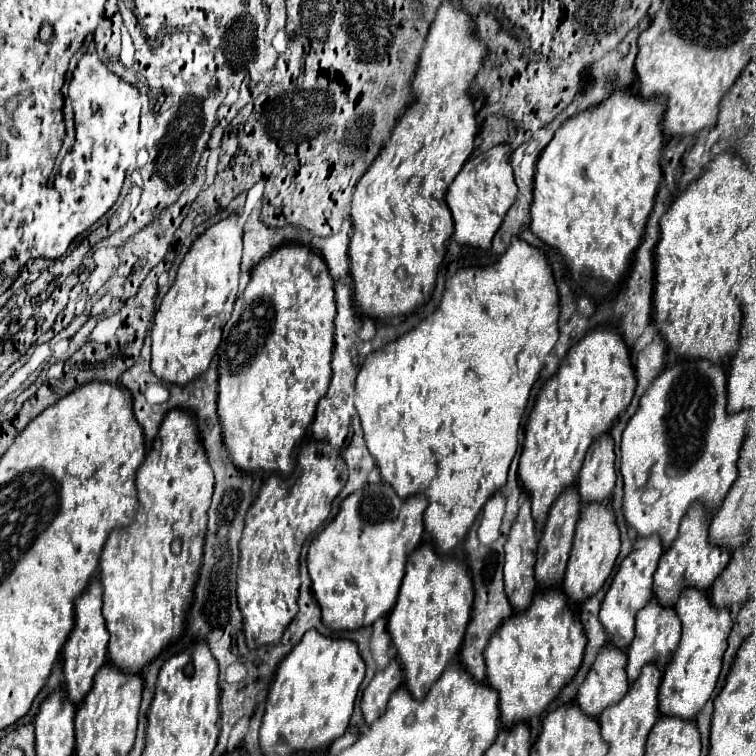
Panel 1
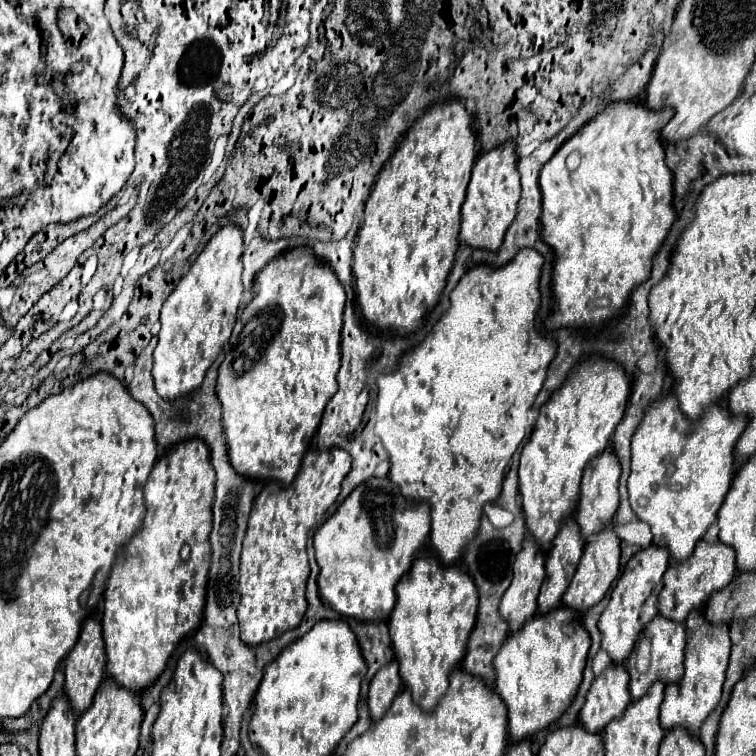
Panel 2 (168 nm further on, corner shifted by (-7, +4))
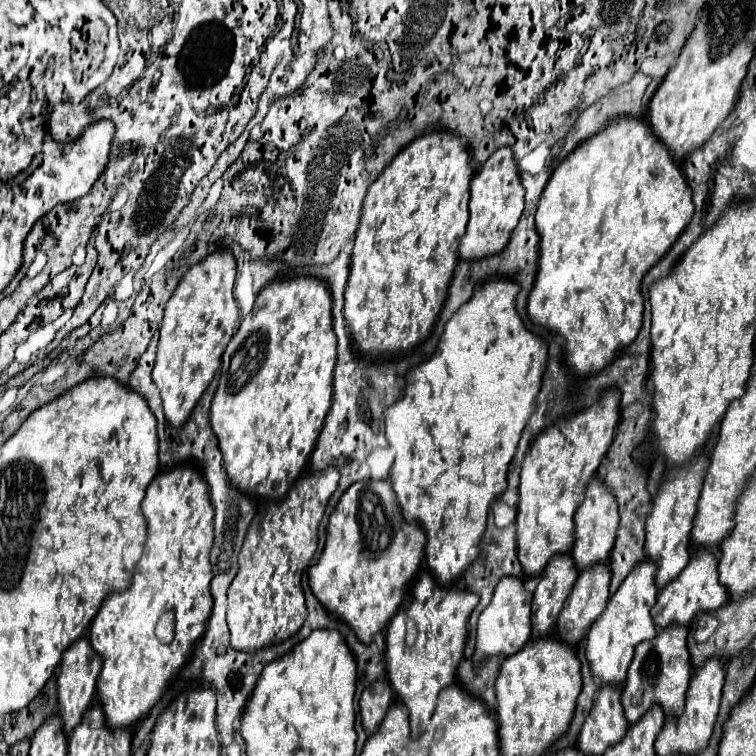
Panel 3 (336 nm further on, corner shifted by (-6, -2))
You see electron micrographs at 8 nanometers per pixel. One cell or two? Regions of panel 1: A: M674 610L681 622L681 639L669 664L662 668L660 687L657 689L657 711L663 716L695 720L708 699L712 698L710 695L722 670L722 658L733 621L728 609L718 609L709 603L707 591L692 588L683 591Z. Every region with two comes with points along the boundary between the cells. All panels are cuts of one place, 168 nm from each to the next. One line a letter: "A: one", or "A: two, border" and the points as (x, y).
A: one

